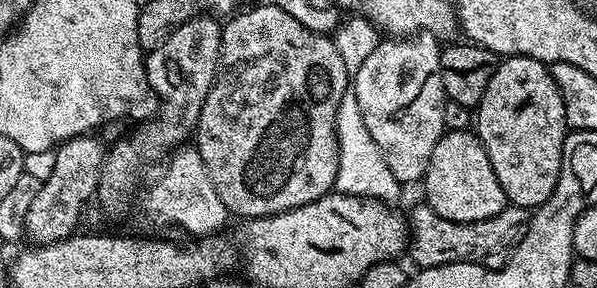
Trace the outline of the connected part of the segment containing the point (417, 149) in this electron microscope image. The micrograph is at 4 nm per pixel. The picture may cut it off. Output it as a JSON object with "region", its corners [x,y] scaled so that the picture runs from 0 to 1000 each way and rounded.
{"region":[[[704,115],[680,128],[648,128],[611,198],[605,240],[591,264],[591,337],[598,365],[605,365],[605,406],[611,406],[611,434],[618,448],[618,476],[631,490],[631,517],[645,545],[645,573],[658,587],[658,615],[672,642],[700,639],[715,594],[719,545],[725,545],[725,517],[732,490],[745,462],[742,410],[749,326],[739,295],[739,149],[727,122]]]}

